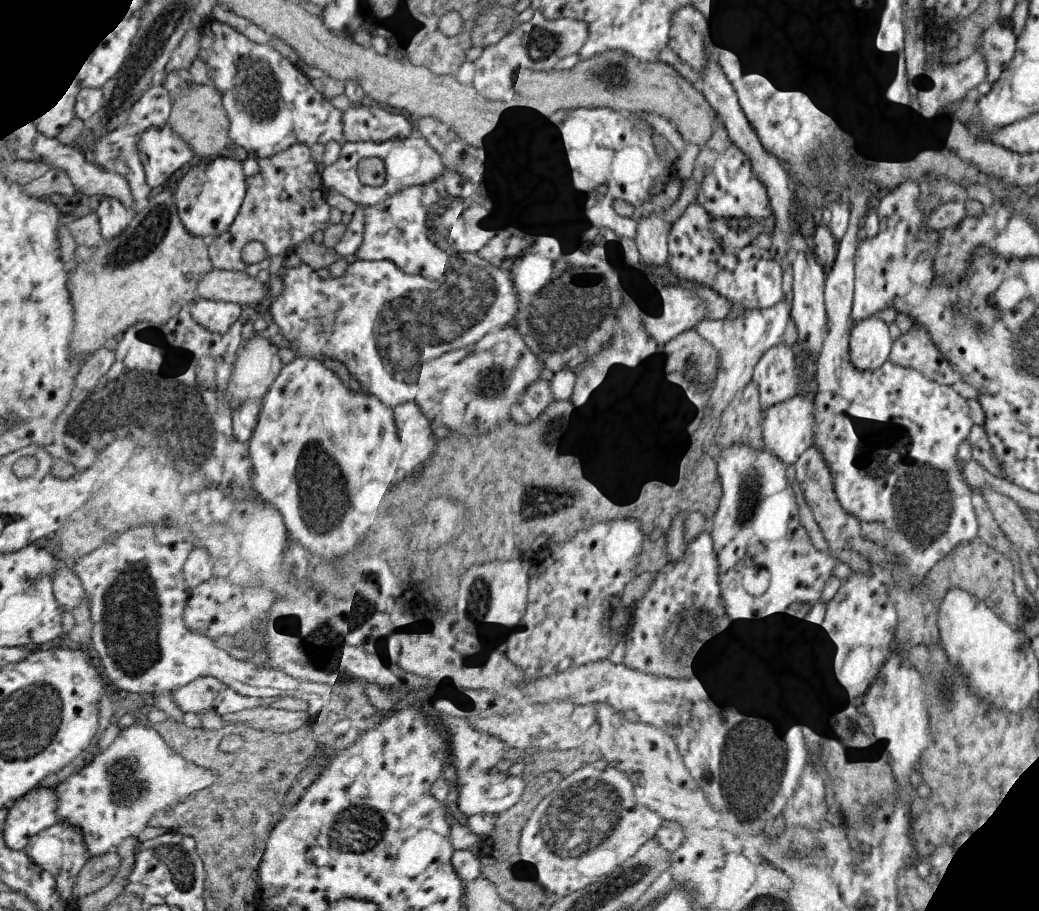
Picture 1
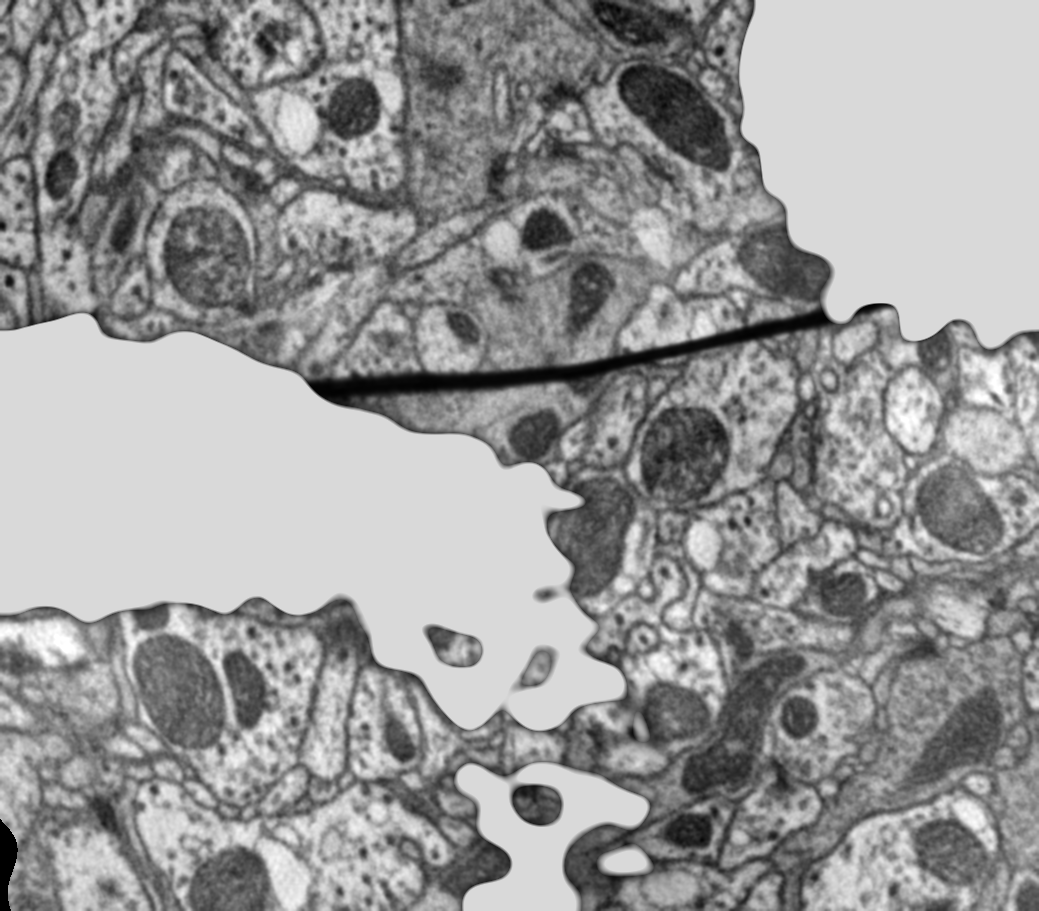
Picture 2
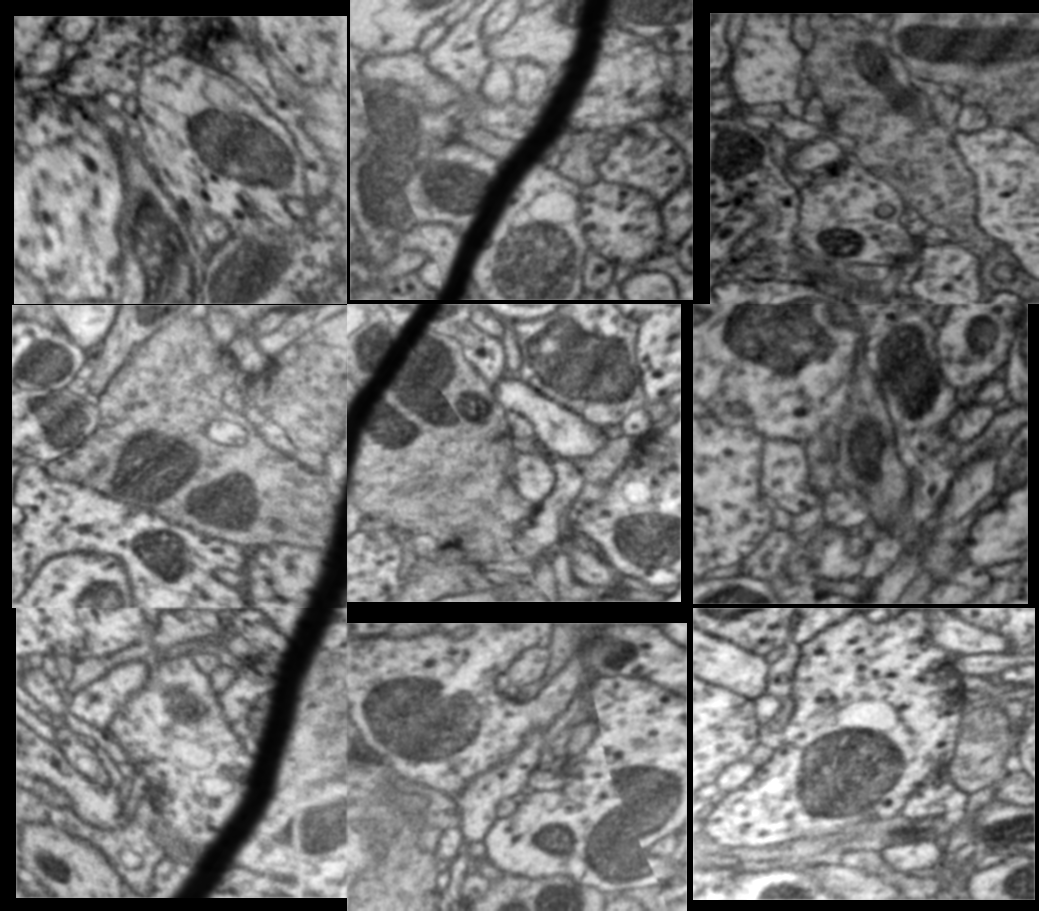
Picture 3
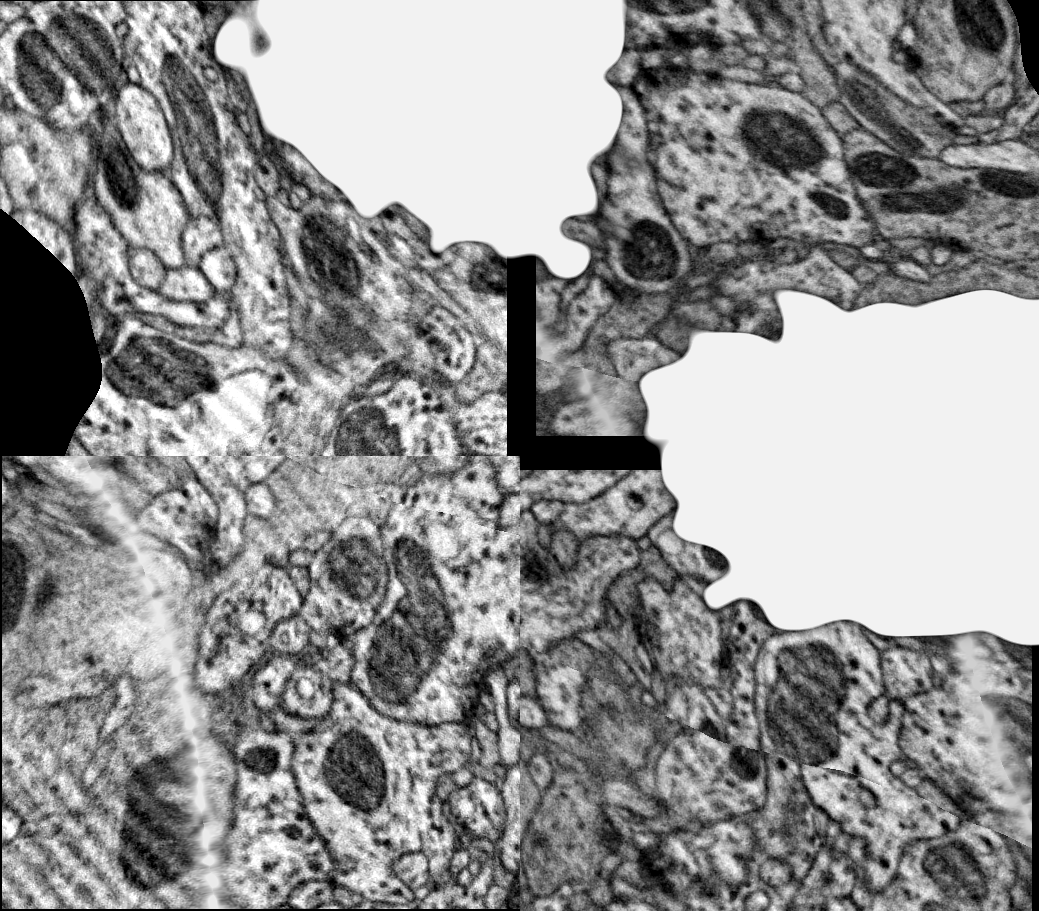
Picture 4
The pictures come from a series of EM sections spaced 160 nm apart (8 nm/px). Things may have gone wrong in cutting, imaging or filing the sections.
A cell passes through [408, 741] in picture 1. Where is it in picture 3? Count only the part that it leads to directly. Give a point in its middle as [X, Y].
[65, 518]

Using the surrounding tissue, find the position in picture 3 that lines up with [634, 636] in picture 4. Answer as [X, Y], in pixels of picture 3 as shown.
[960, 238]

